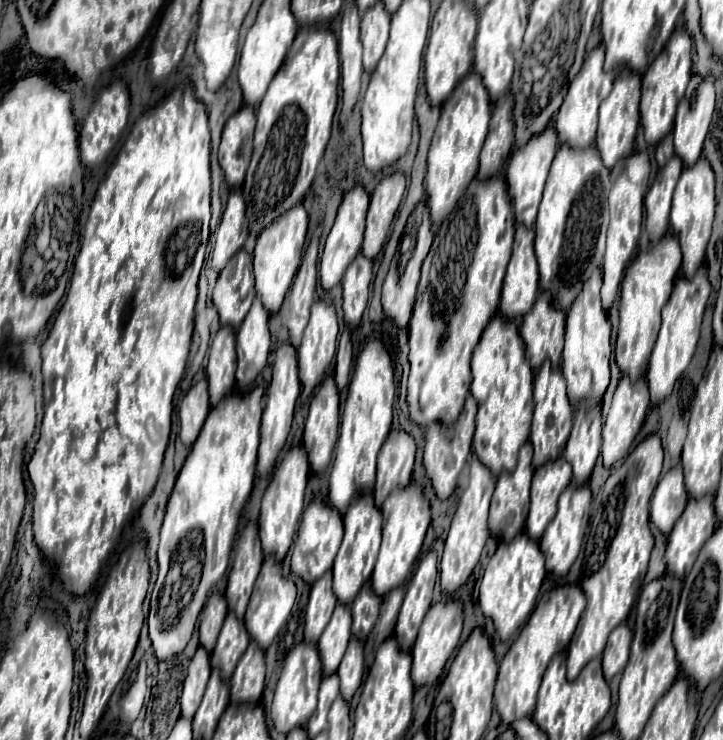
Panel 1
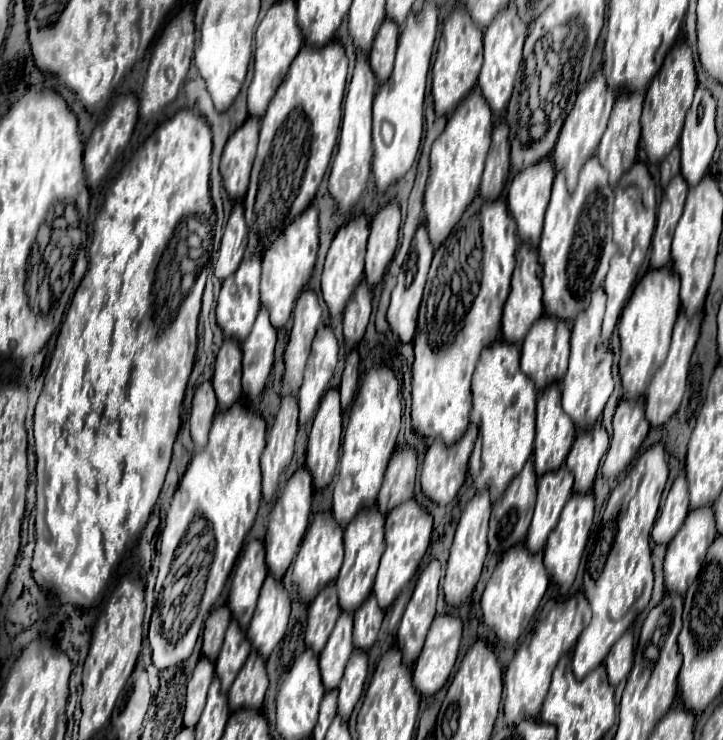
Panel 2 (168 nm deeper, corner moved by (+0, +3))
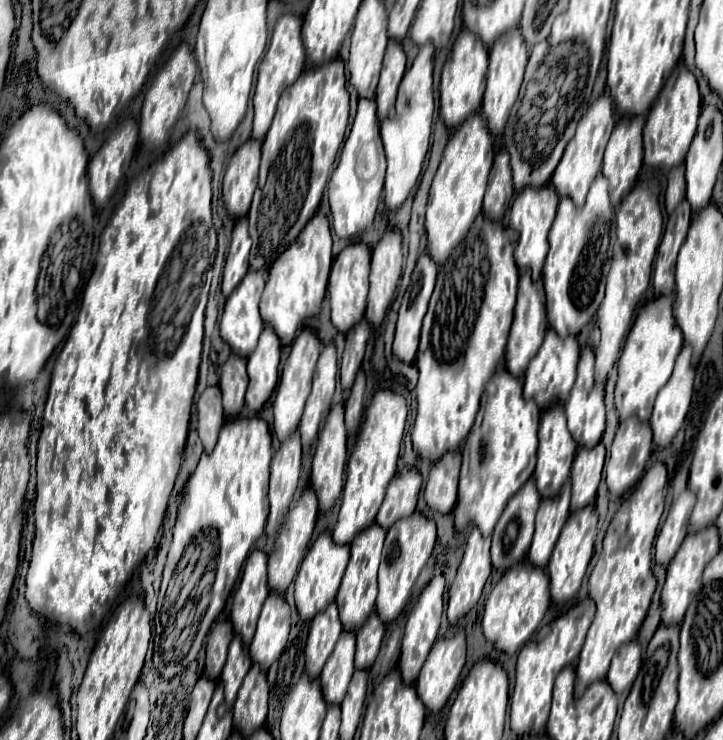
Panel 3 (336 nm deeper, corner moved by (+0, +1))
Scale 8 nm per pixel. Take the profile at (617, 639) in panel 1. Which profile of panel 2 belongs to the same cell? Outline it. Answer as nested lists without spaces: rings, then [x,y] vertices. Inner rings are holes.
[[[627,631],[609,651],[605,659],[605,669],[609,675],[609,683],[615,687],[623,679],[627,679],[631,667],[633,667],[633,633]]]

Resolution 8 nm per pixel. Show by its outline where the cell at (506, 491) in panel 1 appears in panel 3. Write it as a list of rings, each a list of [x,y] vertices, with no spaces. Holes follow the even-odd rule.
[[[531,477],[529,483],[525,483],[525,487],[521,487],[521,491],[517,491],[517,495],[513,495],[513,499],[509,499],[501,519],[497,521],[495,525],[495,531],[493,531],[493,543],[491,543],[491,563],[495,569],[509,569],[511,565],[515,565],[517,561],[525,559],[527,551],[529,551],[529,545],[531,545],[531,539],[533,539],[533,519],[535,519],[535,513],[537,513],[537,507],[539,507],[539,501],[541,501],[541,495],[535,487],[535,479]]]

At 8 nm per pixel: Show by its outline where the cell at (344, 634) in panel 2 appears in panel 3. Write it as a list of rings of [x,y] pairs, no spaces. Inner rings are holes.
[[[343,631],[341,639],[337,641],[337,647],[329,655],[329,659],[319,675],[319,681],[323,687],[323,697],[327,703],[339,705],[341,699],[345,697],[349,679],[355,671],[353,655],[355,655],[355,633]]]

